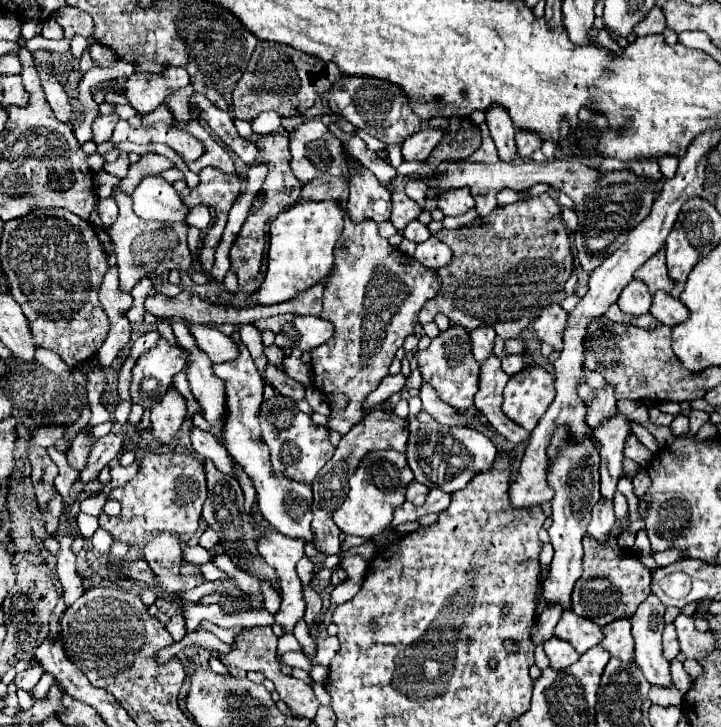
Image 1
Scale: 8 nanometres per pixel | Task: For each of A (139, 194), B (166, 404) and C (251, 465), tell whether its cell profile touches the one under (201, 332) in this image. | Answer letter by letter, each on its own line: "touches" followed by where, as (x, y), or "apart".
A: apart
B: apart
C: touches (235, 357)

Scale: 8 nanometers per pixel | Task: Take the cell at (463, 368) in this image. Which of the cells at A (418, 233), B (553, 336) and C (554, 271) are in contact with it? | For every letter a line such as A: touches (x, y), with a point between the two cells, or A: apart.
A: apart
B: apart
C: touches (460, 326)

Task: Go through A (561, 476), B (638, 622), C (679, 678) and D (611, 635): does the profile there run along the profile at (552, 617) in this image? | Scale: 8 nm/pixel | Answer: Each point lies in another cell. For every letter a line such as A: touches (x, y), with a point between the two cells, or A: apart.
A: touches (556, 605)
B: apart
C: apart
D: apart

